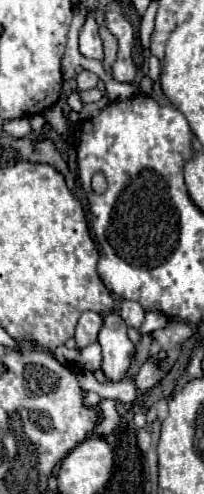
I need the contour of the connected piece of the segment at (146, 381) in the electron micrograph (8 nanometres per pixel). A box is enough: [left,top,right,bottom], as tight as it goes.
[134,351,166,391]

